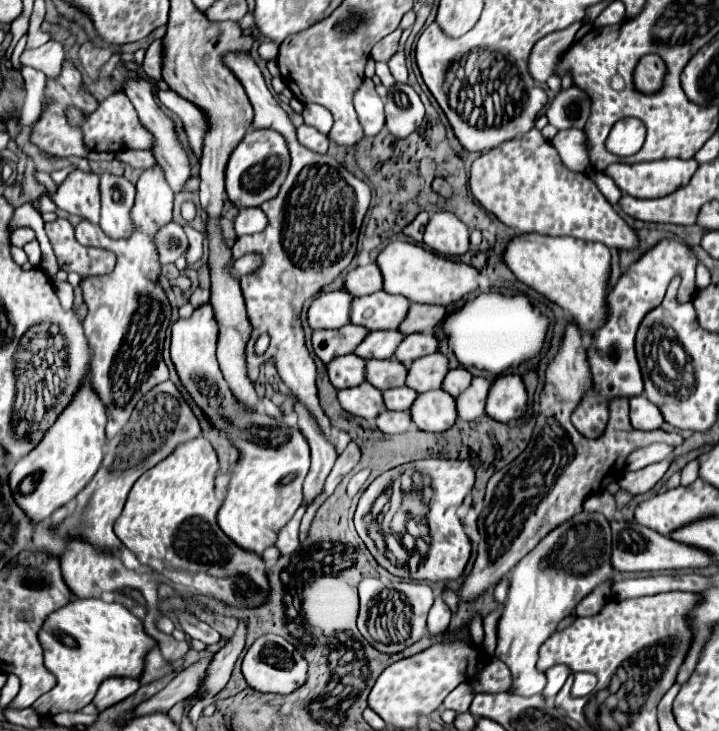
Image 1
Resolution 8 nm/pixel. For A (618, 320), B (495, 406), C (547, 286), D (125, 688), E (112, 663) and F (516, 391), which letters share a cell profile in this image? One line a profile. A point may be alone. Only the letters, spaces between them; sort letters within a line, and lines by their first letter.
A
B F
C
D
E

